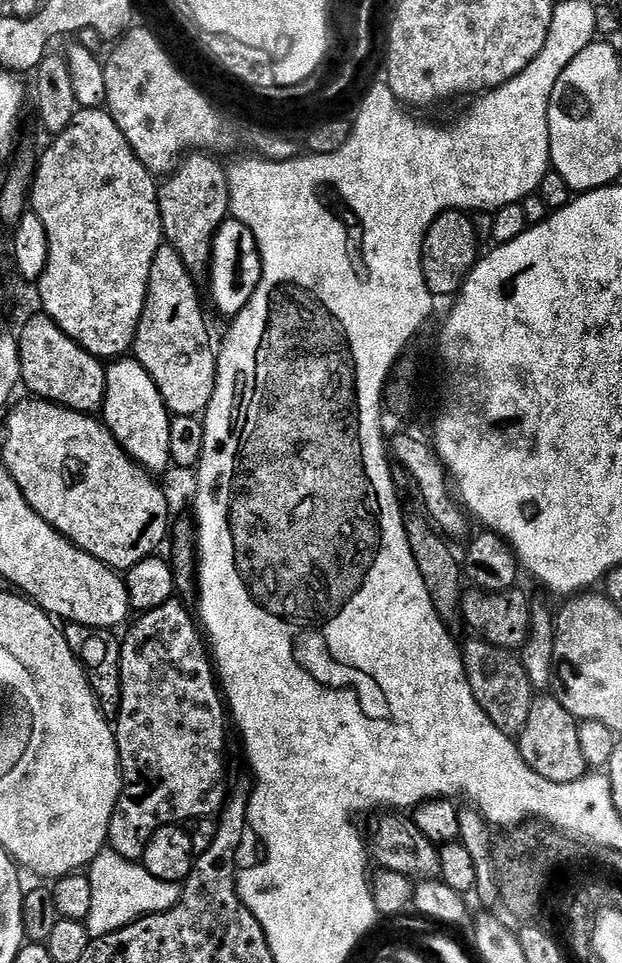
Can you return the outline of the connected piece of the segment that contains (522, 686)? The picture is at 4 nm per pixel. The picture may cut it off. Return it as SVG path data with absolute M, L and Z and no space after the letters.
M482 638L470 640L461 647L464 672L470 682L476 700L484 713L503 732L514 736L524 728L529 706L534 699L534 691L519 659L507 649L495 648Z

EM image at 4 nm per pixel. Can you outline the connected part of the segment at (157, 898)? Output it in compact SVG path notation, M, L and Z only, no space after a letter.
M109 850L102 851L92 860L86 869L86 875L90 884L90 908L86 919L87 933L89 937L99 938L108 936L111 932L117 932L127 924L139 920L141 916L153 916L155 912L165 912L175 907L181 901L182 888L179 883L159 881L141 867L139 863L124 859L119 853Z

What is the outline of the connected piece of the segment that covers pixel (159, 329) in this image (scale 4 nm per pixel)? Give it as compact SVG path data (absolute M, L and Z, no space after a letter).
M161 246L150 266L148 297L134 337L134 359L148 371L173 417L199 417L214 394L217 349L208 337L192 280L184 259L172 247Z

